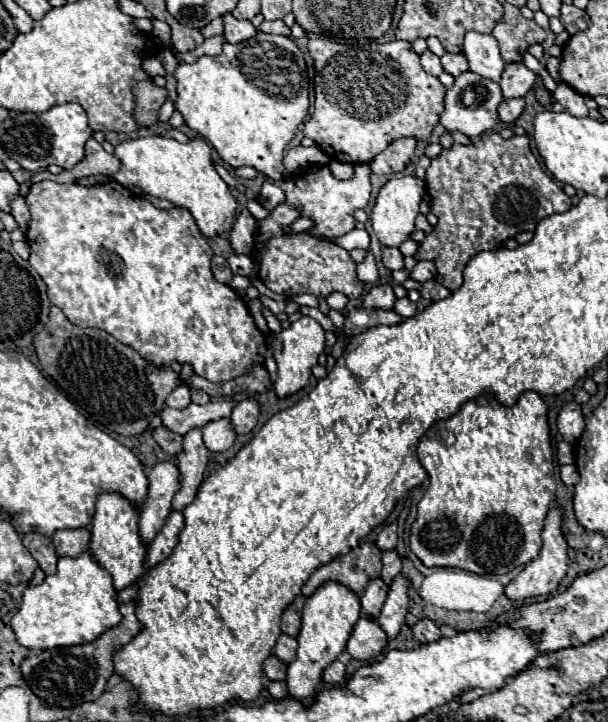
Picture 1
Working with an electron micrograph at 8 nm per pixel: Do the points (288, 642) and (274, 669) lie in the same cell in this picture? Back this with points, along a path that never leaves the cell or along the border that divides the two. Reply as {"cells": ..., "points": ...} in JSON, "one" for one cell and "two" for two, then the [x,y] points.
{"cells":"two","points":[[272,656],[277,656],[277,659],[280,659],[285,665],[288,666]]}

